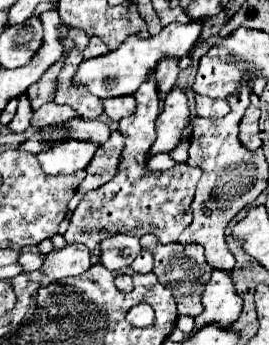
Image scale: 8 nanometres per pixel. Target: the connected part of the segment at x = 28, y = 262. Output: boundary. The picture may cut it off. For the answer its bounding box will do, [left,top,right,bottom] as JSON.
[19,253,43,273]

